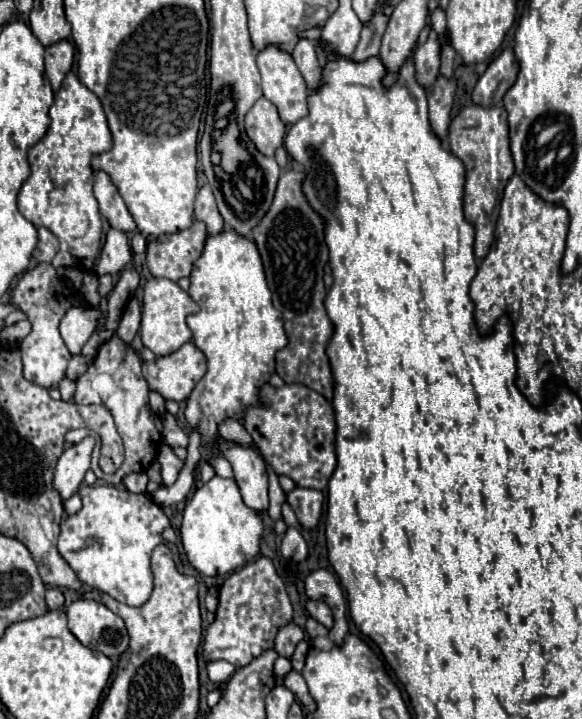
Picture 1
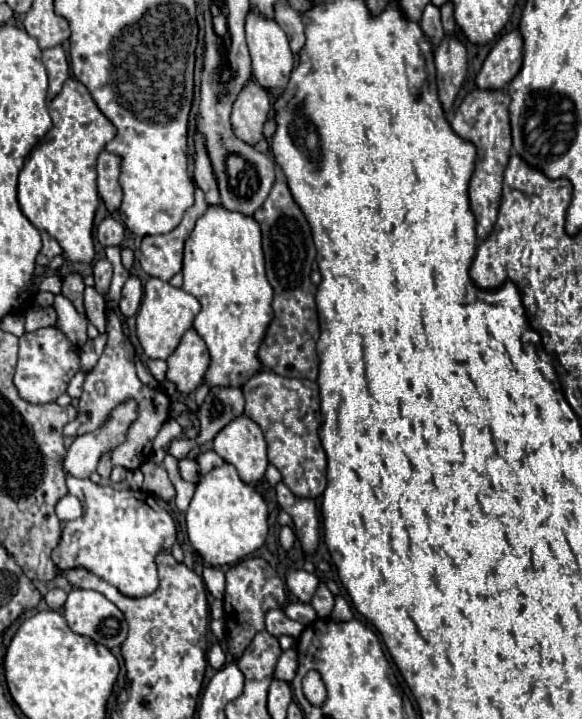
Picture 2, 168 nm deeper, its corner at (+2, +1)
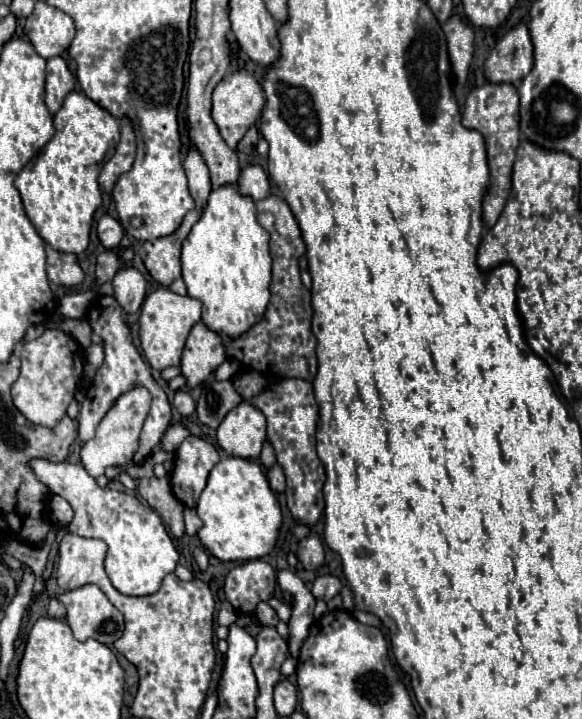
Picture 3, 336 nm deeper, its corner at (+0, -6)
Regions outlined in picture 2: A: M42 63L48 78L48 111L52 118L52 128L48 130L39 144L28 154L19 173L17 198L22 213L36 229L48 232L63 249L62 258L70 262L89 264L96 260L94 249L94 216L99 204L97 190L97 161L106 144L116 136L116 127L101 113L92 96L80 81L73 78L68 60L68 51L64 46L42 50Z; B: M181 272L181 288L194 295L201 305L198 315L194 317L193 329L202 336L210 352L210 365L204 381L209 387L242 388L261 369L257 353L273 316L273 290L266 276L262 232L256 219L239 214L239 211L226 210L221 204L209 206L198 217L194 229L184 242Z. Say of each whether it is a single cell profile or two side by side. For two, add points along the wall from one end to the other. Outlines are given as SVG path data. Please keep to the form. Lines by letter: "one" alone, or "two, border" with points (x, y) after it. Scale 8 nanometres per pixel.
A: two, border (71, 75), (60, 89), (48, 101)
B: one

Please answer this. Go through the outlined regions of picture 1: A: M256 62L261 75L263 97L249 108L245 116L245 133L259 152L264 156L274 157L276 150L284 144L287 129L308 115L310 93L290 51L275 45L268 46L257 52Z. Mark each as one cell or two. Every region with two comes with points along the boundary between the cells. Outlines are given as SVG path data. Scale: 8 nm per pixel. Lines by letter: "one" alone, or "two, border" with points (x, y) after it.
A: two, border (263, 97), (275, 107), (280, 119), (288, 127)

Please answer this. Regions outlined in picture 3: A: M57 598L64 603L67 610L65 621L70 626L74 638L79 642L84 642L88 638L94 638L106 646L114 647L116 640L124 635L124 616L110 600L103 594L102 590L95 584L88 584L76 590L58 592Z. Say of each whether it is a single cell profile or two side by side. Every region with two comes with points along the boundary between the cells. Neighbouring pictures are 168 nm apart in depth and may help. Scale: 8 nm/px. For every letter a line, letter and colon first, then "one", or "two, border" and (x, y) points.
A: one

